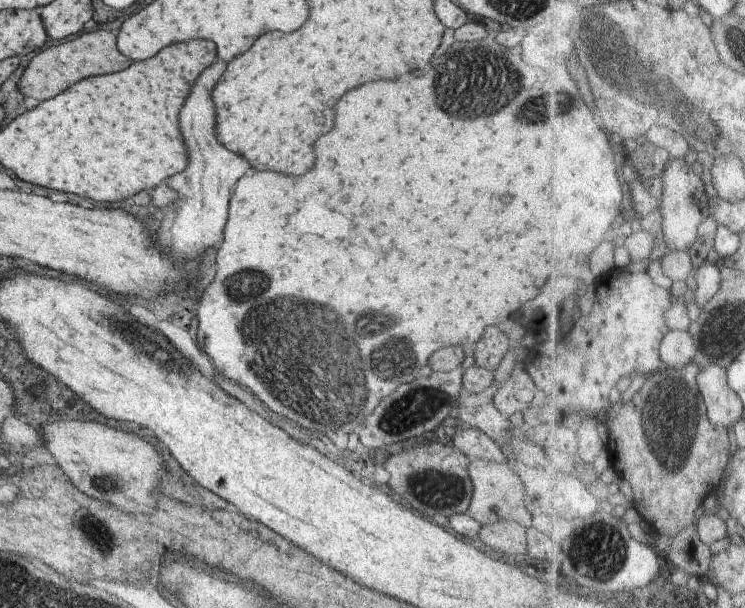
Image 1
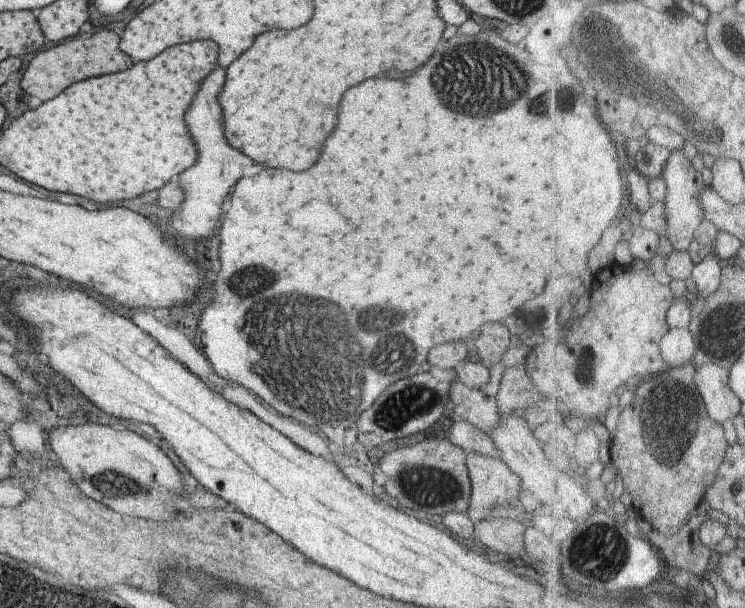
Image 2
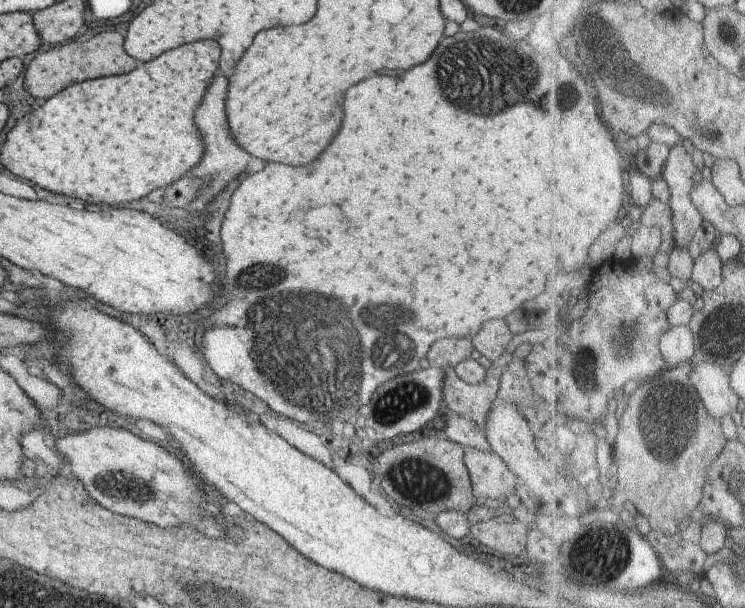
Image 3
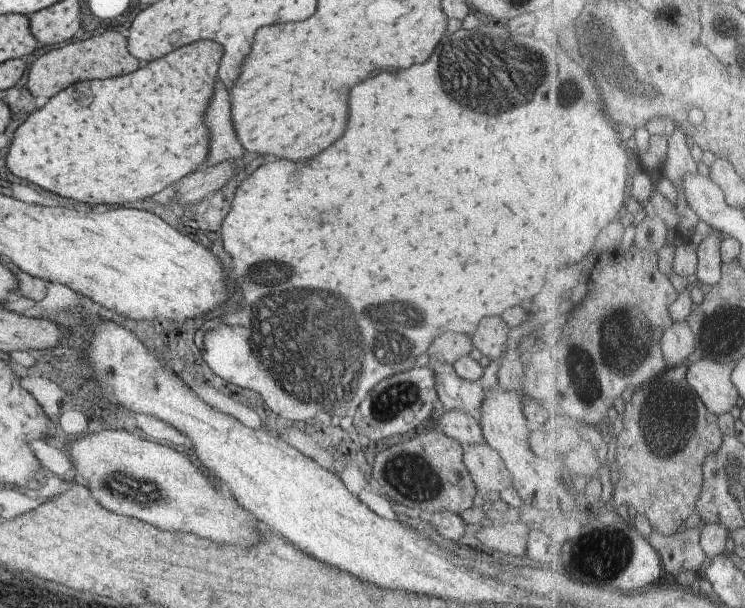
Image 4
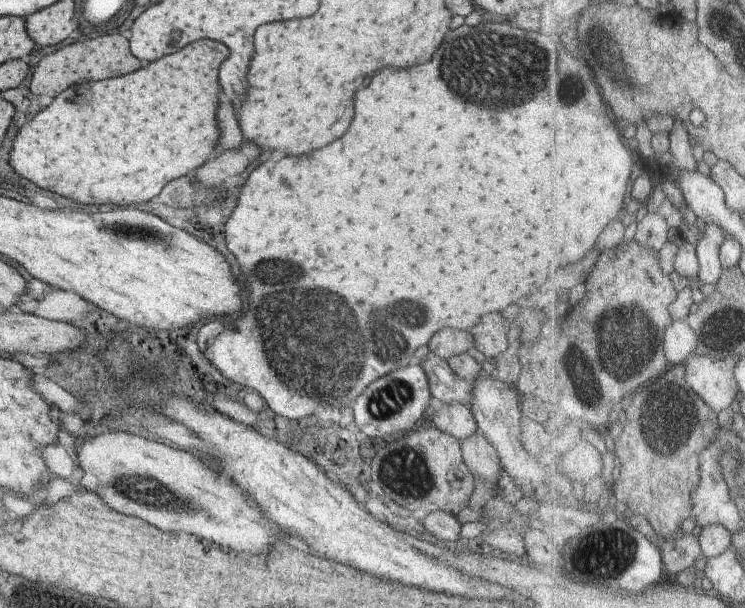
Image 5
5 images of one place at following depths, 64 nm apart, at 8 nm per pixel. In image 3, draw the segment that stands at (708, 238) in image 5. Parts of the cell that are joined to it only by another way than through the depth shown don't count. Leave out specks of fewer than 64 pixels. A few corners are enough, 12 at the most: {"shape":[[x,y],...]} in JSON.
{"shape":[[719,241],[703,249],[693,280],[704,292],[724,281]]}

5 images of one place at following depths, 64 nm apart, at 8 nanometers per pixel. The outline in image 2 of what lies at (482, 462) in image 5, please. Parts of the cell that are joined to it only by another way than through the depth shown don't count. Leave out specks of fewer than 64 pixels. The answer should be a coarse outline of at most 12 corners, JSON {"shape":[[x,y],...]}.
{"shape":[[469,451],[465,513],[488,518],[495,502],[518,501],[520,478],[501,460]]}

